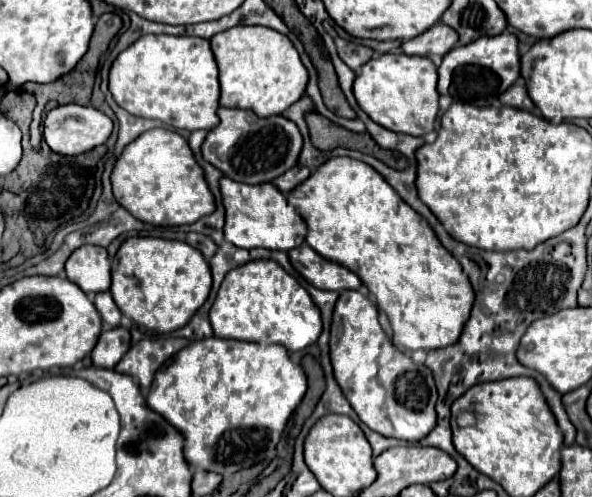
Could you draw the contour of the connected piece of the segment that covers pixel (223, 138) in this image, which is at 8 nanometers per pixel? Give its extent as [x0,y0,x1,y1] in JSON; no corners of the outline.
[202,108,302,184]

